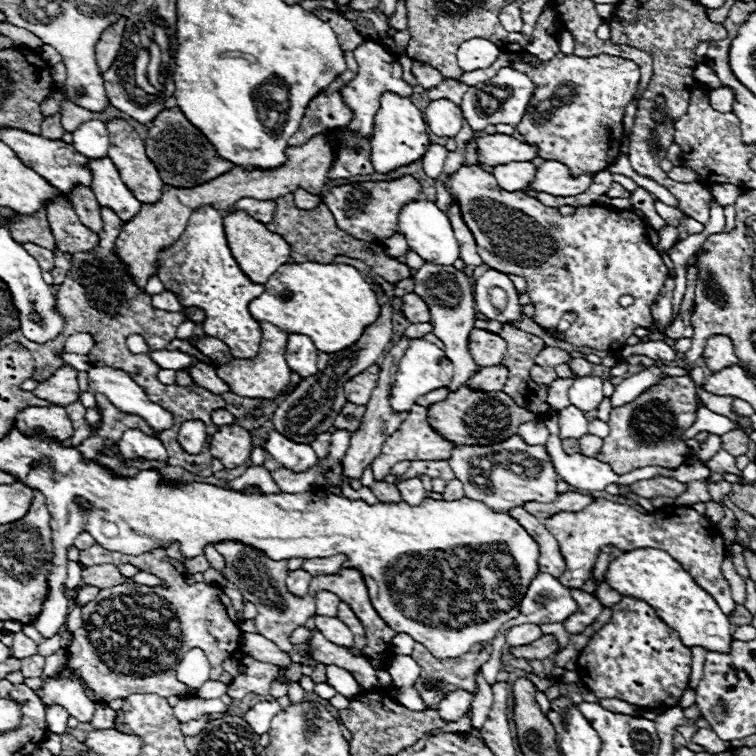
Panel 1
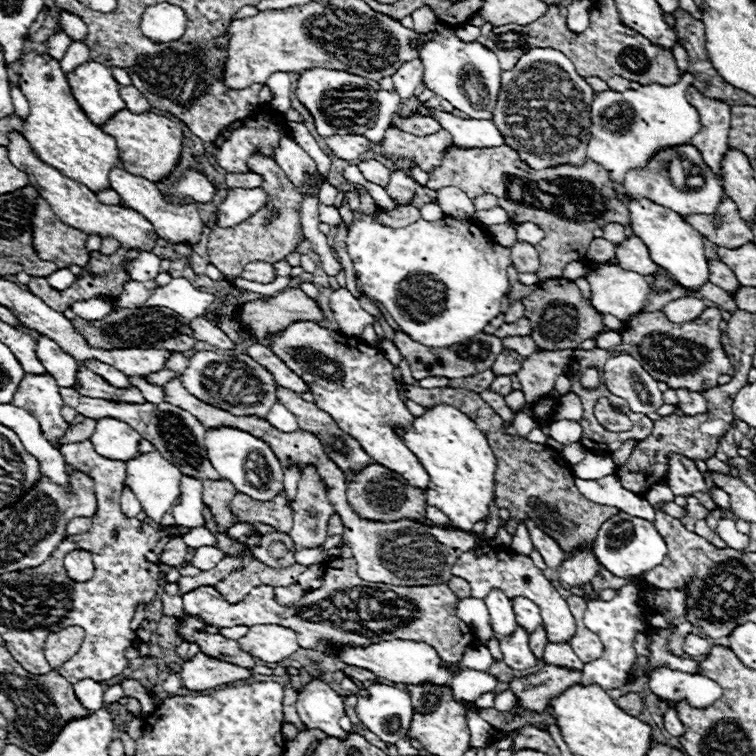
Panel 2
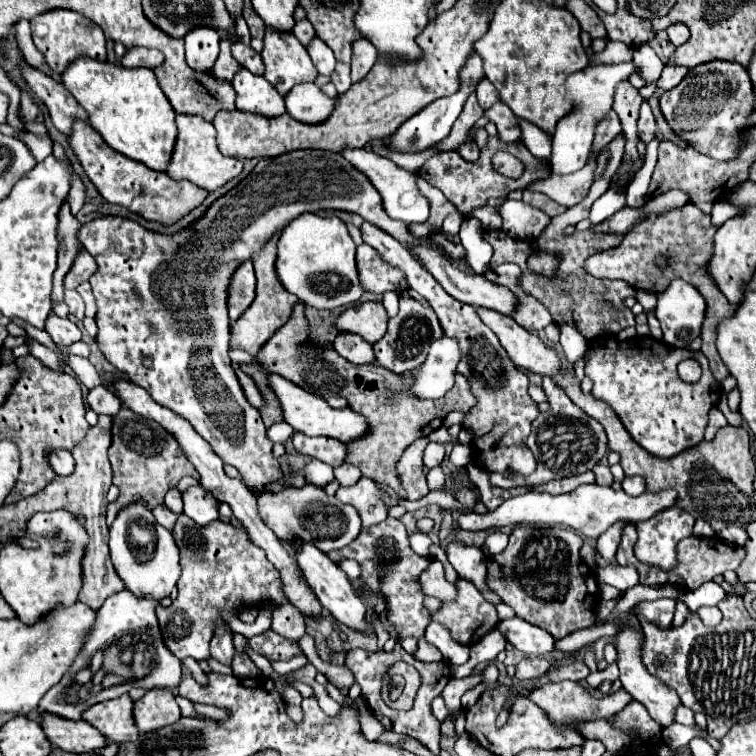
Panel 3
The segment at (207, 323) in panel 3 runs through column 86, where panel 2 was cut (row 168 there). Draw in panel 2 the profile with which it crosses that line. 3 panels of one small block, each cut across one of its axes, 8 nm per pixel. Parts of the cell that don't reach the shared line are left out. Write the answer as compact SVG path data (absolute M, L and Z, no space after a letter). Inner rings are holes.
M262 104L260 108L256 108L252 112L252 116L246 116L242 120L242 126L232 130L230 136L224 140L222 146L214 146L212 148L212 154L216 156L216 162L226 170L226 172L234 172L234 174L244 174L244 172L250 172L248 168L248 160L250 156L258 150L260 154L264 156L270 156L274 158L274 150L278 148L280 144L280 138L288 134L288 128L286 128L286 118L284 114L280 114L276 108L272 108L270 104Z

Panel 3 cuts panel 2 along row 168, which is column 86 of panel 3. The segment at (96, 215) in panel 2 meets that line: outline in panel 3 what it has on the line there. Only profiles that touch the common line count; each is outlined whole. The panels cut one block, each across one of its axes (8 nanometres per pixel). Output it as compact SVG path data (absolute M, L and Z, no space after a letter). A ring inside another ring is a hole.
M52 10L52 12L32 18L30 26L32 26L32 40L34 40L36 48L44 54L48 66L58 74L62 74L66 70L66 64L70 64L70 60L78 60L78 56L106 60L106 38L104 38L102 30L78 12Z

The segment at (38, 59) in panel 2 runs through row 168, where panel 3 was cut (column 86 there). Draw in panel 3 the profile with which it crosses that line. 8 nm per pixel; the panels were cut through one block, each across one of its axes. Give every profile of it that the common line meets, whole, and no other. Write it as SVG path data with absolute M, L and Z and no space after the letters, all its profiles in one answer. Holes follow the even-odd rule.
M78 58L66 68L62 80L66 90L88 112L90 126L100 132L110 148L136 162L142 162L156 172L168 170L170 156L174 152L174 140L178 136L174 120L176 112L160 90L152 70L128 70L92 58Z

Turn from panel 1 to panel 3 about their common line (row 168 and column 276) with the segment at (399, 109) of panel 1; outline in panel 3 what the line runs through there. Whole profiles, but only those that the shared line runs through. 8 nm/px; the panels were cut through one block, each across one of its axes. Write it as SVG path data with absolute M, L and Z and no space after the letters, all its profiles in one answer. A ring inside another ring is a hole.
M270 374L268 376L270 380L270 386L274 388L280 404L282 404L282 410L284 410L284 420L296 430L296 432L306 432L308 436L328 436L328 438L336 438L340 440L342 444L348 444L352 440L358 440L362 434L368 432L368 424L366 424L366 418L362 418L362 414L354 412L352 408L332 408L324 398L320 396L314 396L312 392L306 392L302 388L298 388L296 384L288 382L286 378L278 376L278 374Z

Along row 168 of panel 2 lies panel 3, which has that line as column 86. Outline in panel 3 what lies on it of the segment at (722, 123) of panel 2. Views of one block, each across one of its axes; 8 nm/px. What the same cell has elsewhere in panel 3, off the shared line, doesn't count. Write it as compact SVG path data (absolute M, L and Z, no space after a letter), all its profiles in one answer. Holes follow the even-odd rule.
M124 694L116 700L100 702L92 708L88 708L82 718L90 722L96 730L100 730L110 742L122 744L122 742L134 742L138 740L138 728L132 718L134 700Z

